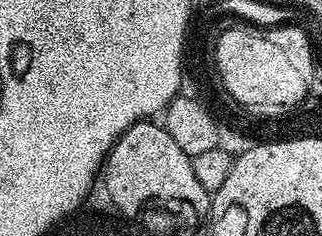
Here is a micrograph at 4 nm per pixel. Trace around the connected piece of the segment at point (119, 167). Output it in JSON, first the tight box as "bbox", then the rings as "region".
{"bbox":[104,121,211,211],"region":[[[158,121],[133,123],[115,141],[106,157],[104,186],[111,193],[116,211],[134,211],[134,207],[138,207],[138,203],[150,195],[182,195],[182,199],[194,199],[198,207],[210,207],[211,192],[206,191],[200,181],[196,181],[196,173],[192,173],[191,156],[186,155],[176,141],[172,141],[161,122],[154,122]]]}

